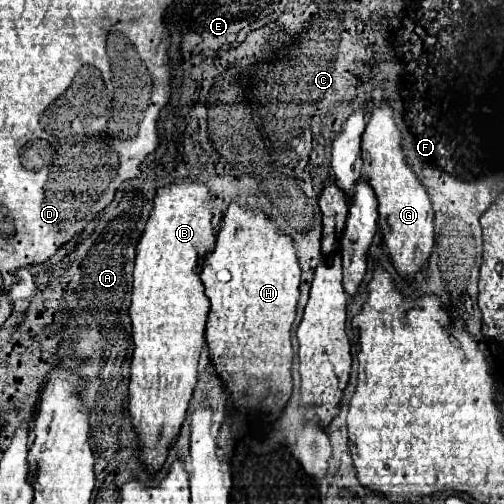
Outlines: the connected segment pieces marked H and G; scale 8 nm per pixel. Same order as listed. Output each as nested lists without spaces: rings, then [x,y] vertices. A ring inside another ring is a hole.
[[[233,203],[227,215],[223,217],[215,249],[205,259],[201,279],[205,285],[205,295],[211,301],[211,311],[207,321],[209,361],[227,389],[229,403],[241,409],[267,413],[273,417],[273,421],[277,421],[293,389],[291,325],[297,315],[299,279],[301,279],[301,269],[295,255],[293,239],[285,237],[279,231],[277,223],[265,213],[247,211],[239,203]]]
[[[389,103],[373,109],[373,115],[363,133],[363,175],[373,185],[373,193],[379,203],[379,225],[383,233],[385,247],[391,255],[391,261],[397,273],[407,279],[415,277],[421,267],[429,261],[433,251],[433,209],[429,195],[417,175],[405,161],[401,149],[401,133],[393,121],[393,109]]]

